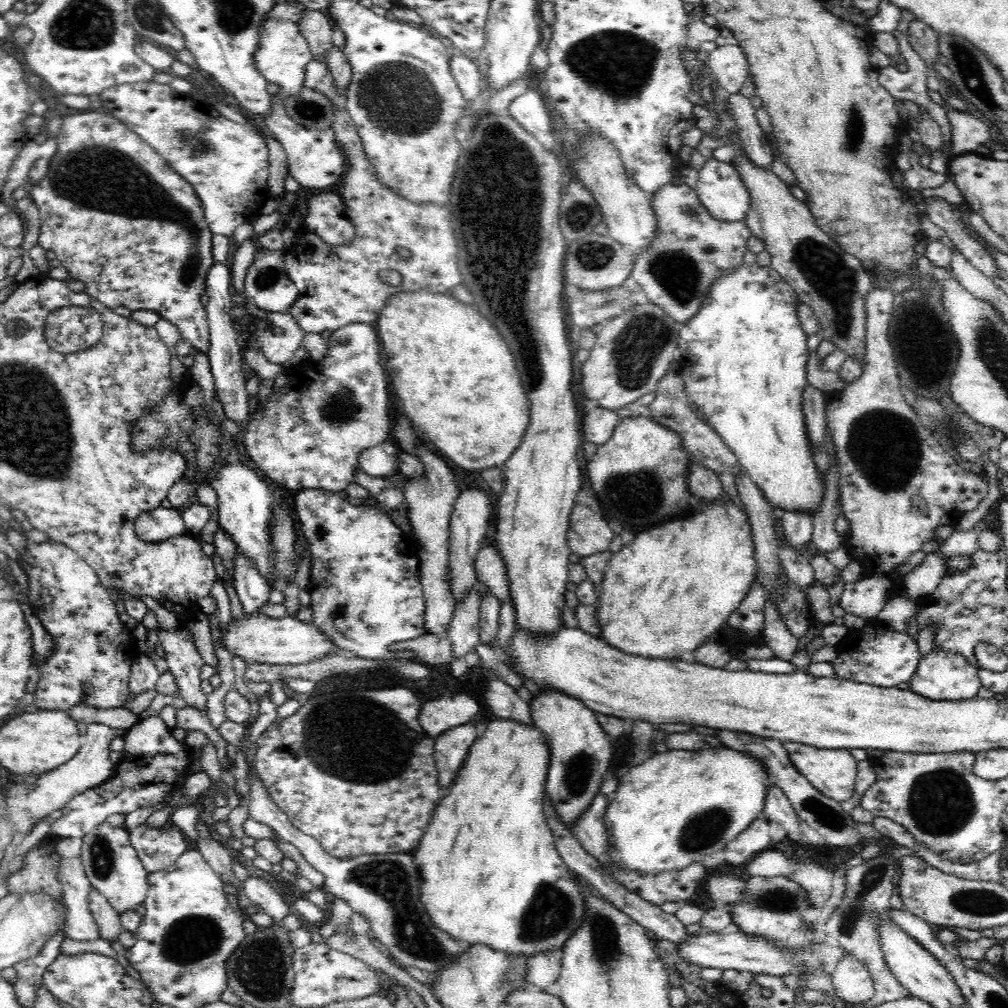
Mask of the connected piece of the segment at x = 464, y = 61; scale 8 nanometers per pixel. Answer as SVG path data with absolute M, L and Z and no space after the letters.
M464 54L450 56L450 70L468 104L480 96L483 75L478 64Z

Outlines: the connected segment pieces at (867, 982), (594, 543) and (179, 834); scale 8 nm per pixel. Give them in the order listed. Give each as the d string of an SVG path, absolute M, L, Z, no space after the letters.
M848 951L831 974L831 980L836 994L845 1002L863 1003L874 996L874 979L868 965Z
M579 501L572 508L566 534L568 547L581 558L608 550L613 536L608 523Z
M171 822L156 830L144 824L130 831L130 843L149 873L170 867L189 850L185 834Z

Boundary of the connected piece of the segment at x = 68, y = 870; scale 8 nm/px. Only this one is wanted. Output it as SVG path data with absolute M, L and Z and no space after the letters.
M66 838L58 842L56 846L57 856L61 857L61 866L58 868L59 882L63 885L63 896L65 902L65 927L63 932L66 938L88 942L100 938L100 927L88 907L89 892L91 890L90 880L87 878L85 868L81 860L81 847L83 840L80 838Z

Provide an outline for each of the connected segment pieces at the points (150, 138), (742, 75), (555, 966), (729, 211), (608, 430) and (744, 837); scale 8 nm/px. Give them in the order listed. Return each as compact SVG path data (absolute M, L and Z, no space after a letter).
M155 81L120 84L107 88L100 94L102 106L108 108L110 115L120 119L127 128L136 132L165 161L184 177L192 186L204 207L206 222L213 234L232 236L238 226L260 211L267 200L273 198L268 189L269 150L267 142L253 122L238 124L218 113L208 104L192 99L188 94L172 90L168 84Z
M728 41L705 57L708 70L721 90L729 95L740 92L749 75L748 59L742 47Z
M563 950L547 951L530 957L526 964L525 981L528 985L542 990L557 982L563 964Z
M711 157L698 174L695 190L708 212L722 222L744 221L750 208L750 195L736 167Z
M597 407L586 412L583 420L584 438L594 444L606 444L612 438L619 416L617 412Z
M760 812L760 816L727 845L724 850L725 861L734 866L742 866L756 854L772 848L769 827L764 812Z

